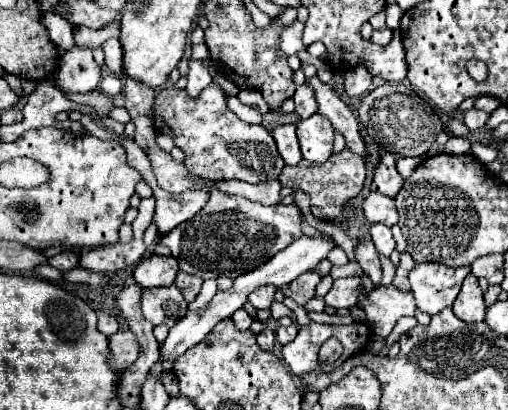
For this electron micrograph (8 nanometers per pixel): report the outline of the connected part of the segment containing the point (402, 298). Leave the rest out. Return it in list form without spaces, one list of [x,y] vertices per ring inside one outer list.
[[[391,285],[375,287],[373,291],[361,287],[357,305],[365,311],[369,329],[381,337],[387,337],[393,331],[399,317],[413,315],[413,311],[417,309],[411,293],[403,293],[399,289],[393,289]]]

